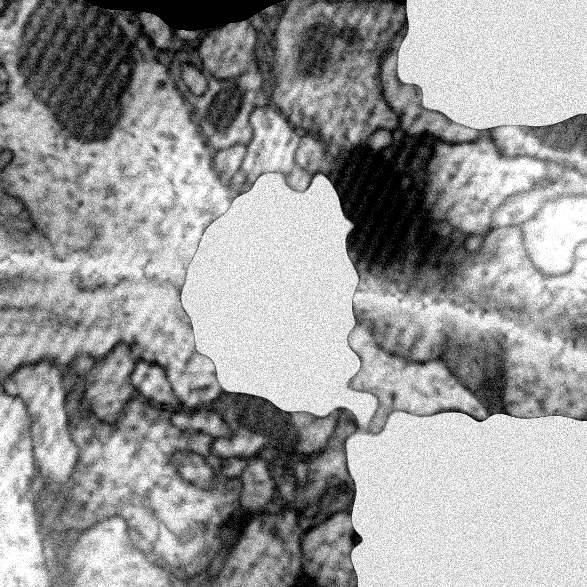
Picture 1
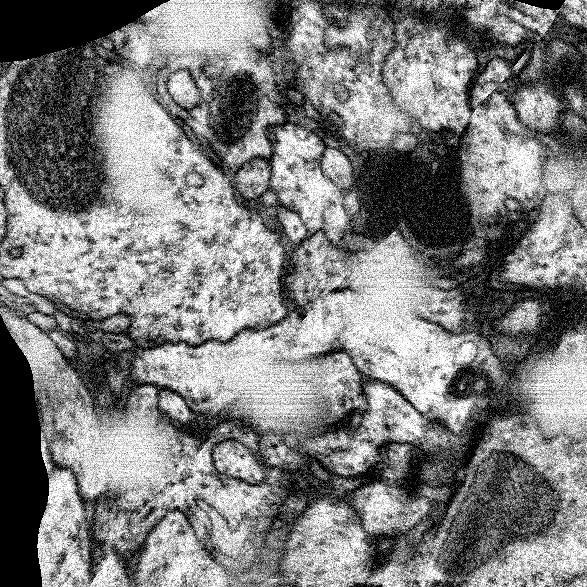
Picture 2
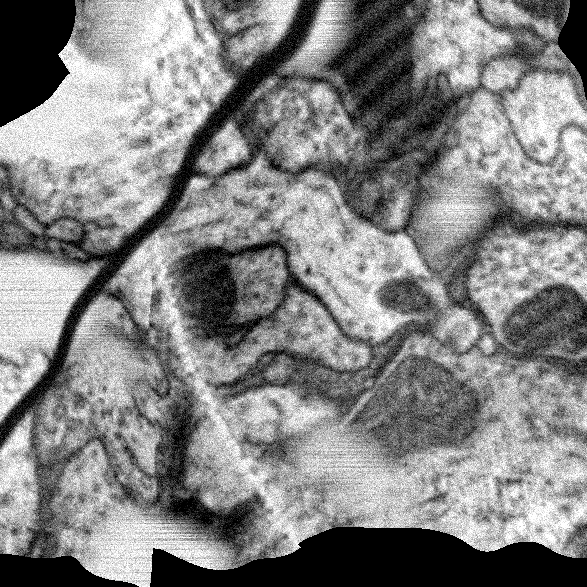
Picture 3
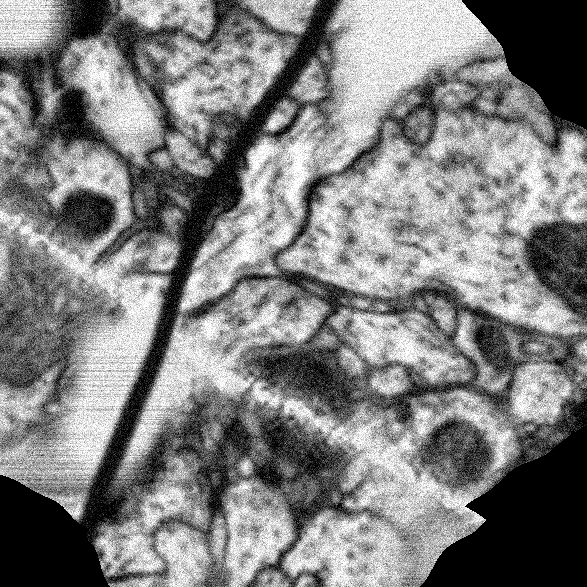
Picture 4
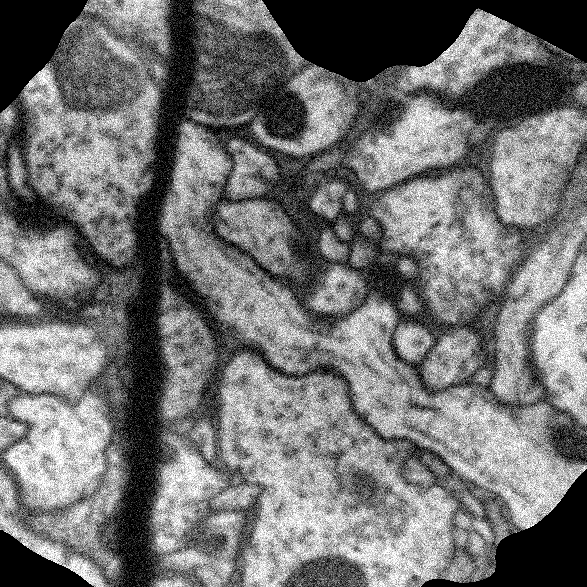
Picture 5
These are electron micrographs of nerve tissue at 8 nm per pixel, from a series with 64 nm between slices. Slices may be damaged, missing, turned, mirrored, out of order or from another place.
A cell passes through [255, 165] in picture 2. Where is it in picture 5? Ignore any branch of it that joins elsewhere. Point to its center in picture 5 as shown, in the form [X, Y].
[238, 497]

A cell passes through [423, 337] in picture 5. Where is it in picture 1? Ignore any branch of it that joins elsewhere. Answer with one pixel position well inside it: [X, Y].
[153, 381]

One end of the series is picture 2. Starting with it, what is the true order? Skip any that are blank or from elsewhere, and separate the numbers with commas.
2, 3, 1, 4, 5

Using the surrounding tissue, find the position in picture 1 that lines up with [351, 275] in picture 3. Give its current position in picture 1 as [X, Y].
[386, 400]

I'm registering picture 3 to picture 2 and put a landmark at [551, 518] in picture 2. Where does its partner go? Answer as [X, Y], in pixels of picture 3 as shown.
[460, 422]

